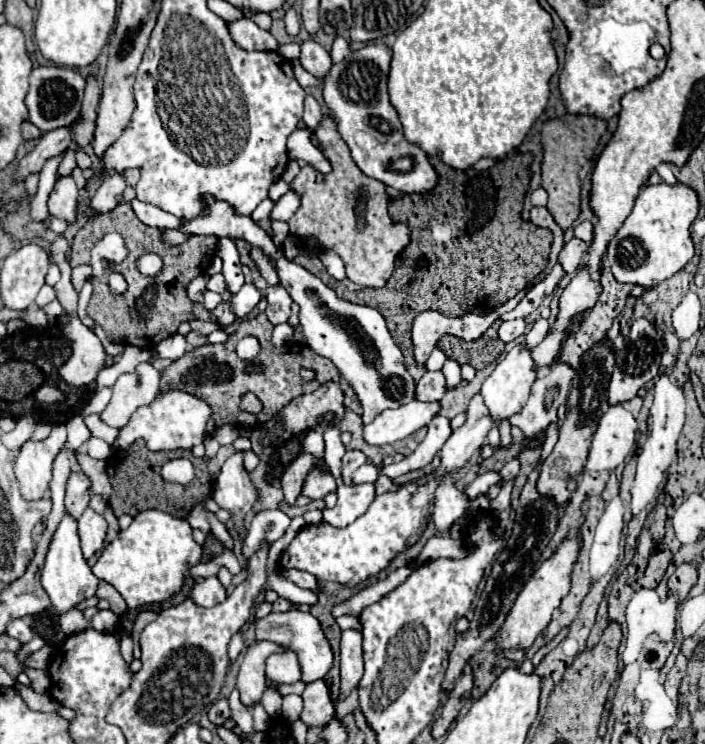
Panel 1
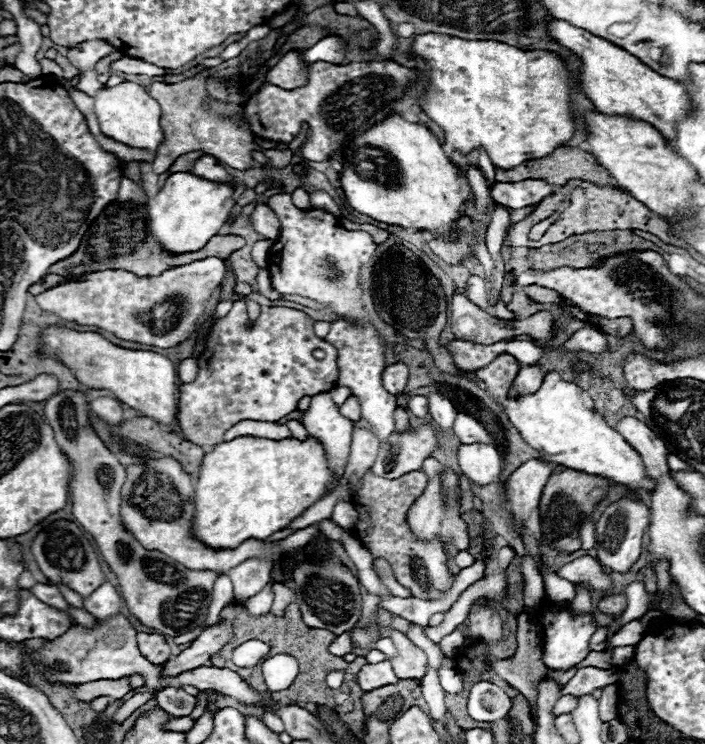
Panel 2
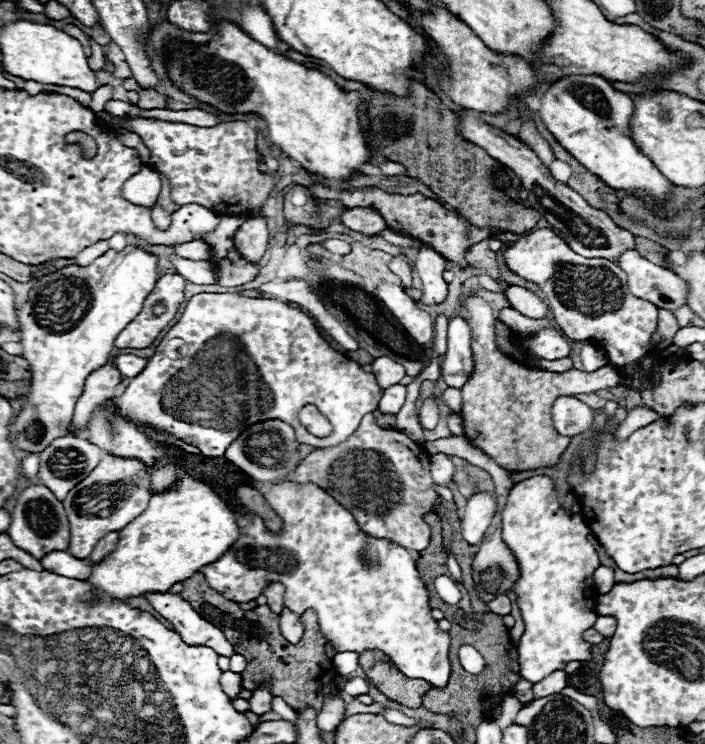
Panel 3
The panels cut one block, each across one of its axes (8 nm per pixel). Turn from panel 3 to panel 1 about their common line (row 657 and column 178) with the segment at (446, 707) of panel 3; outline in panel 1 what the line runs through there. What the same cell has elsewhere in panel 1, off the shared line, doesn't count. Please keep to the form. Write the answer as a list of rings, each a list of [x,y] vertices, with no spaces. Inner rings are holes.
[[[136,440],[130,448],[134,448],[130,454],[124,456],[124,460],[120,462],[120,458],[116,458],[112,464],[108,462],[108,476],[110,476],[110,482],[112,482],[112,496],[110,496],[110,502],[108,506],[112,508],[112,512],[116,516],[122,516],[122,514],[130,514],[130,516],[136,516],[136,512],[142,512],[142,510],[150,510],[150,508],[158,508],[162,512],[168,512],[172,516],[178,516],[178,518],[184,518],[190,514],[192,506],[198,502],[198,500],[206,500],[210,496],[210,490],[214,486],[214,480],[216,476],[210,474],[208,470],[208,462],[206,458],[196,458],[192,456],[190,450],[168,450],[168,452],[150,452],[146,448],[146,442],[144,440]],[[172,458],[188,458],[194,468],[196,468],[196,478],[186,484],[186,486],[180,486],[176,482],[168,482],[160,476],[160,468],[164,462],[172,460]]]

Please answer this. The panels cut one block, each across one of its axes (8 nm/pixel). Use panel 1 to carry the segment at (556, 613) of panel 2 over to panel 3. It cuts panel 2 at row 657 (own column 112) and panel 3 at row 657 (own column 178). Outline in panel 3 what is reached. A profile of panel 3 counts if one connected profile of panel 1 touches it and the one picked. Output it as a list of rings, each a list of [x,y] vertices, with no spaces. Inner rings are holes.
[[[534,476],[514,484],[508,502],[500,510],[500,518],[502,518],[502,540],[512,550],[520,568],[520,576],[512,588],[516,592],[516,604],[522,612],[526,626],[518,644],[520,676],[534,684],[544,676],[552,674],[554,670],[564,670],[564,666],[572,660],[580,662],[590,660],[592,644],[582,640],[582,632],[592,628],[592,624],[598,618],[594,610],[594,598],[590,598],[590,594],[594,590],[592,574],[600,566],[600,558],[594,546],[588,542],[588,534],[592,530],[588,528],[588,524],[580,514],[568,516],[564,512],[564,508],[556,500],[554,482],[548,476]]]

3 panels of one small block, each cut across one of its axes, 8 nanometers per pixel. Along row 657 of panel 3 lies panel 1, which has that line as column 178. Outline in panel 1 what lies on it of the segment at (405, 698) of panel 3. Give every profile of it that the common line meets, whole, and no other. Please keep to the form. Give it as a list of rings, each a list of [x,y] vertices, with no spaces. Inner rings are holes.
[[[260,312],[256,318],[244,320],[238,330],[234,334],[228,336],[226,342],[222,344],[206,344],[200,346],[196,350],[186,352],[182,358],[174,360],[170,364],[170,368],[166,368],[166,372],[162,372],[162,380],[160,380],[160,390],[168,390],[168,388],[180,388],[186,390],[198,398],[202,398],[204,402],[208,402],[212,406],[212,418],[208,422],[208,434],[214,434],[216,428],[224,426],[224,424],[232,424],[232,426],[258,426],[268,422],[270,418],[274,418],[290,400],[294,400],[300,394],[308,394],[314,392],[318,386],[334,380],[340,382],[340,372],[338,368],[334,368],[334,364],[330,360],[326,360],[324,356],[318,356],[312,348],[308,346],[300,346],[300,344],[286,344],[282,348],[276,348],[270,342],[274,324],[270,324],[270,320],[266,318],[264,312]],[[244,336],[258,336],[260,340],[260,354],[252,360],[242,360],[236,354],[236,344],[240,338]],[[308,368],[312,370],[316,376],[310,382],[304,382],[300,376],[300,370]],[[246,392],[254,392],[260,402],[264,404],[264,410],[254,416],[248,414],[240,408],[242,396]]]

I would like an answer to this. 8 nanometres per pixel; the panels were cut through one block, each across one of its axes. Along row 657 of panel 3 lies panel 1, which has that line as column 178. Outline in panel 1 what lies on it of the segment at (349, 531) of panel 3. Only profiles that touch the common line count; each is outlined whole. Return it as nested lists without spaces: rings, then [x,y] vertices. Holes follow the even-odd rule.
[[[164,390],[154,402],[138,408],[132,420],[120,430],[114,448],[126,450],[134,440],[144,438],[150,450],[178,450],[202,444],[206,438],[206,424],[212,416],[212,408],[198,396],[182,390]]]

